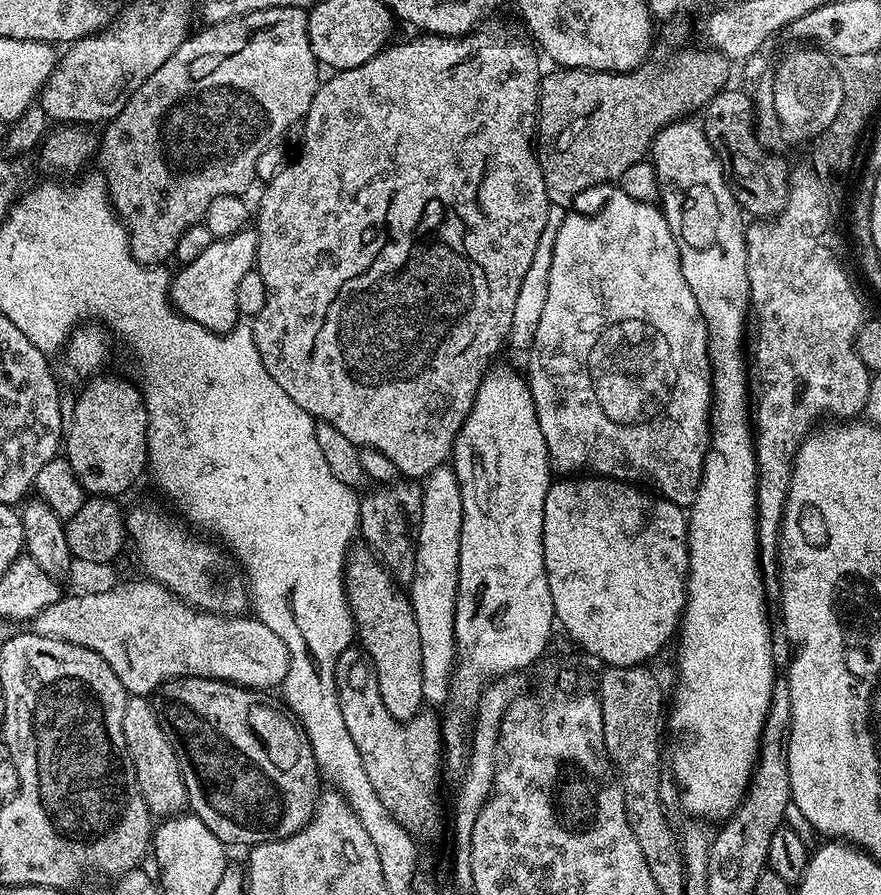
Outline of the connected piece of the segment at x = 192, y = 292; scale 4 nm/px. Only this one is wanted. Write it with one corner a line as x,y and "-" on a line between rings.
251,227
244,228
238,234
234,234
225,240
213,239
212,244
200,257
194,258
194,262
183,265
179,269
180,273
177,276
175,273
175,276
171,279
170,299
176,311
181,316
198,322
202,327
208,328
211,332
223,334
231,330
231,328
237,327
238,321
241,319
240,311
238,310
238,285
240,279
247,272
255,269
257,250
258,238

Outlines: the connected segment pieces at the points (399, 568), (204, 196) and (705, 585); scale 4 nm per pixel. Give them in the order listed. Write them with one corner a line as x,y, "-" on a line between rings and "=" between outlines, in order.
404,478
376,491
380,492
361,503
359,535
364,535
363,543
375,553
396,583
408,586
415,574
414,525
419,521
423,509
421,485
=
271,8
270,10
258,10
254,14
239,16
225,24
216,24
189,35
183,46
174,53
169,60
162,62
142,86
122,106
122,110
115,118
107,121
102,136
102,156
104,152
104,169
102,175
108,186
110,203
116,209
117,216
124,221
128,229
128,241
132,247
134,258
139,264
160,266
165,263
164,259
171,257
178,246
178,238
190,230
190,226
201,223
208,213
208,207
216,198
223,196
239,196
247,193
252,179
256,176
256,167
260,159
268,152
271,144
276,144
292,127
299,125
310,110
310,102
314,102
314,94
322,83
321,65
318,63
314,50
310,46
308,37
308,12
302,8
=
681,118
668,125
656,136
656,142
650,149
650,163
656,170
658,186
660,187
659,203
670,230
674,234
674,242
678,242
678,254
682,262
682,274
698,302
698,310
702,310
702,318
708,331
708,357
712,363
712,411
710,413
710,447
704,459
704,473
700,479
700,489
690,506
688,517
688,590
684,598
684,615
680,618
678,639
676,644
676,693
672,696
672,713
666,716
666,728
676,732
672,740
672,771
670,776
675,780
680,791
679,807
688,811
690,817
700,822
723,822
744,802
744,791
752,780
756,766
756,757
760,755
760,735
764,729
764,719
768,716
768,707
772,701
774,681
777,679
776,668
772,665
772,628
768,625
768,604
764,601
765,577
760,567
760,550
756,543
756,449
754,447
754,428
750,423
750,406
748,410
748,368
744,365
744,323
750,320
750,301
752,295
748,289
748,259
746,250
748,244
744,241
746,231
746,216
727,176
724,166
708,135
704,132
703,123
692,118

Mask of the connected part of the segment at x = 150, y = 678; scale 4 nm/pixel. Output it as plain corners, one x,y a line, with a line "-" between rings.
139,578
121,588
108,588
105,592
84,592
81,596
61,595
46,610
30,621
31,631
46,638
58,638
99,654
118,674
118,682
129,694
151,697
165,680
179,676
206,676
210,680
222,680
249,690
260,688
279,689
290,670
292,655
286,642
270,630
258,618
248,614
220,616
217,612
202,612
180,600
169,588
163,588
153,580

